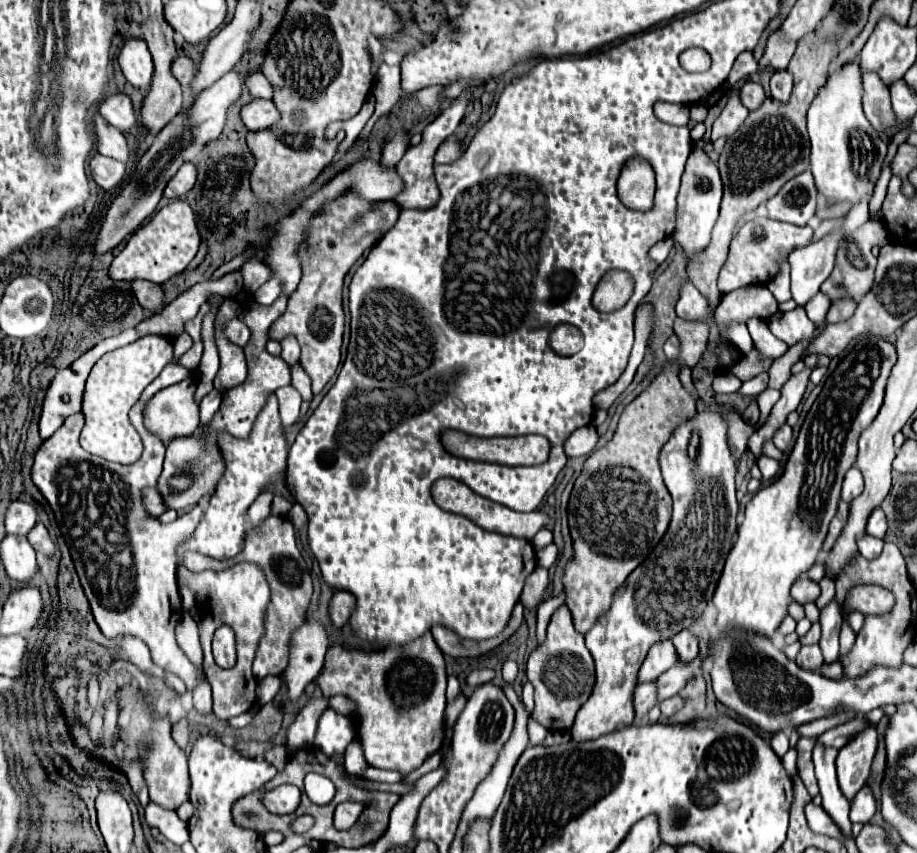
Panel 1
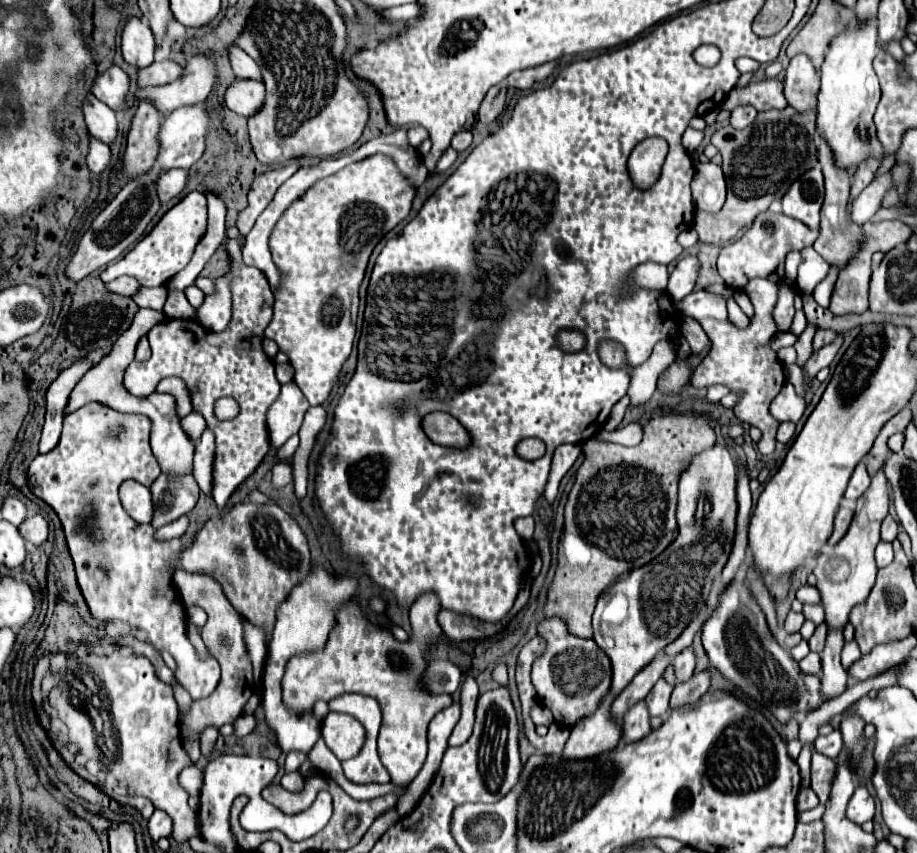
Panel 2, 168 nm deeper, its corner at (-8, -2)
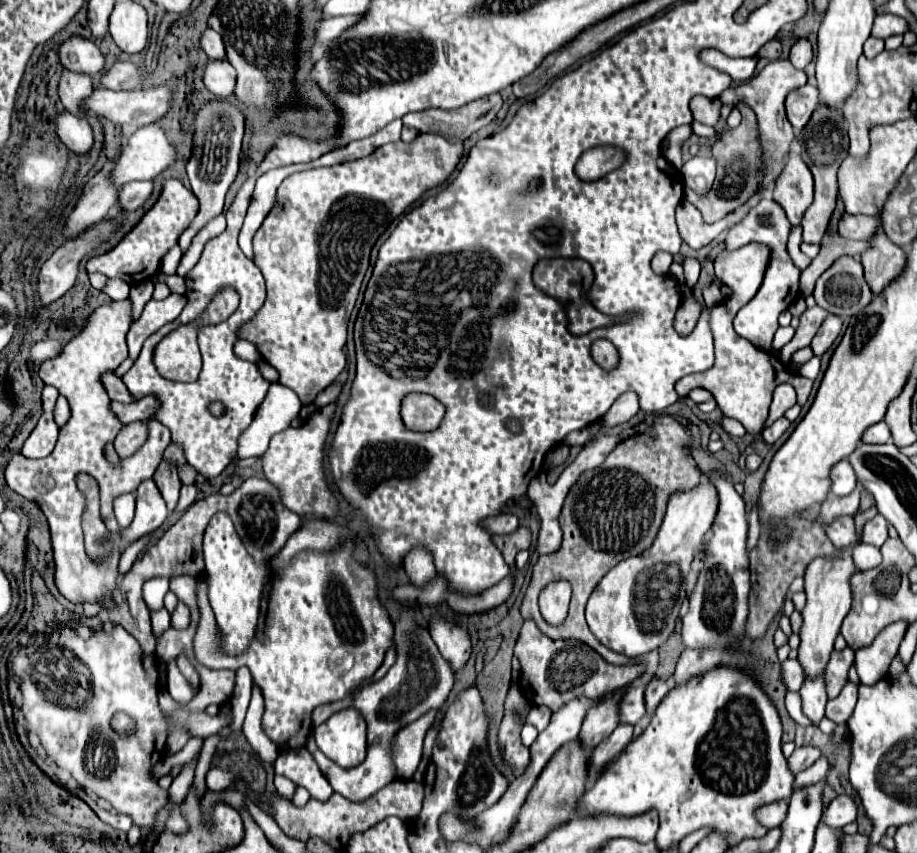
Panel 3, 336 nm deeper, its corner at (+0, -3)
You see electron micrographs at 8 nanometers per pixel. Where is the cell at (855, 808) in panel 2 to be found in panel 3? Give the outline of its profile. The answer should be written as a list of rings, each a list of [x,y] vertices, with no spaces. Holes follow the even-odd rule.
[[[839,794],[835,800],[829,802],[825,810],[825,822],[833,828],[843,828],[845,824],[855,822],[857,818],[857,804],[849,794]]]

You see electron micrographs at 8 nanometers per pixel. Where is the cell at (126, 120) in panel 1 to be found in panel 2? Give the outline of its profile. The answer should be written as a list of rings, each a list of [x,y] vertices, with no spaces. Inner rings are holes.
[[[111,65],[107,71],[99,73],[91,85],[91,93],[109,105],[115,111],[121,111],[125,105],[125,97],[129,93],[129,77],[117,65]]]

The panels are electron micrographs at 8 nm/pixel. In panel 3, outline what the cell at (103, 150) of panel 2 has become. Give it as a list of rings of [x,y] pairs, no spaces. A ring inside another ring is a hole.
[[[61,112],[57,116],[57,134],[61,142],[77,156],[85,156],[93,148],[93,132],[85,118],[77,118],[69,112]]]

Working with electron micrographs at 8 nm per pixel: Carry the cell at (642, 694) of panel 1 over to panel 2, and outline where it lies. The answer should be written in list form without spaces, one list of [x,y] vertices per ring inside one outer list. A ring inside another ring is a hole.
[[[643,701],[633,705],[625,713],[623,723],[621,723],[621,731],[623,731],[623,743],[635,743],[651,731],[649,713],[647,713],[647,707],[645,707]]]

